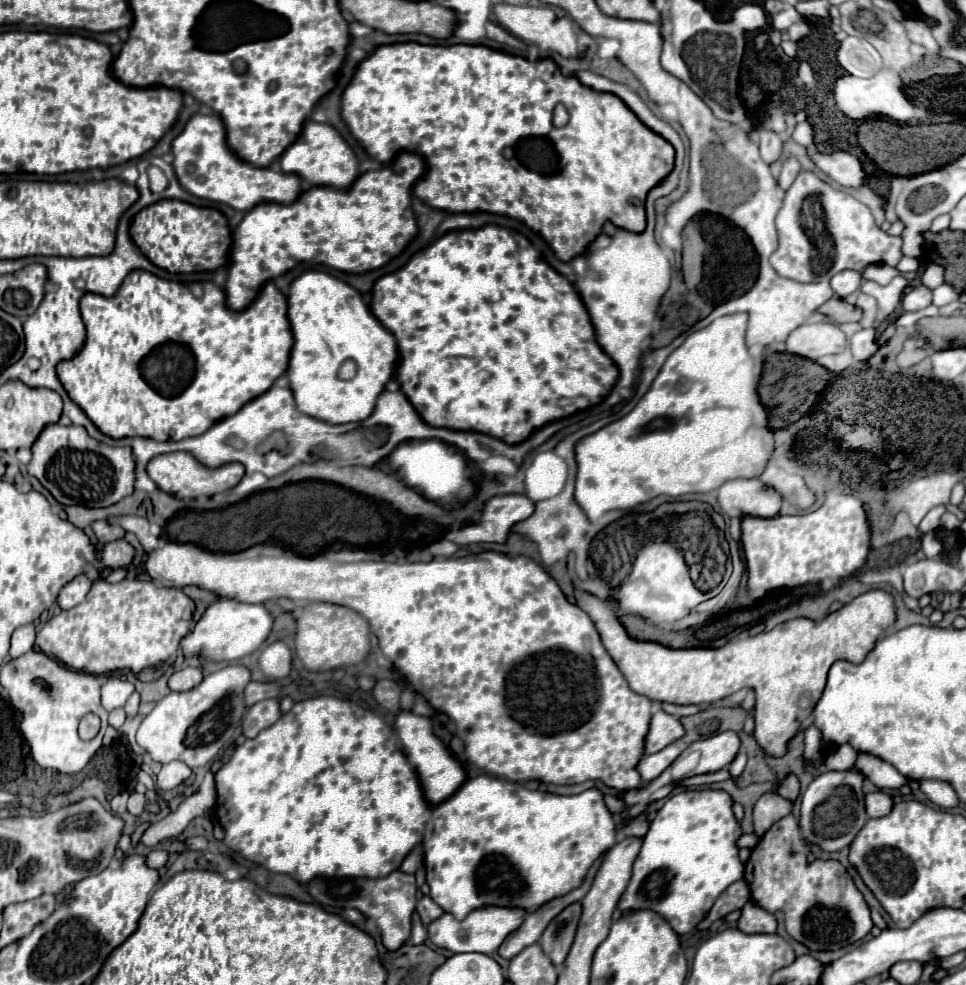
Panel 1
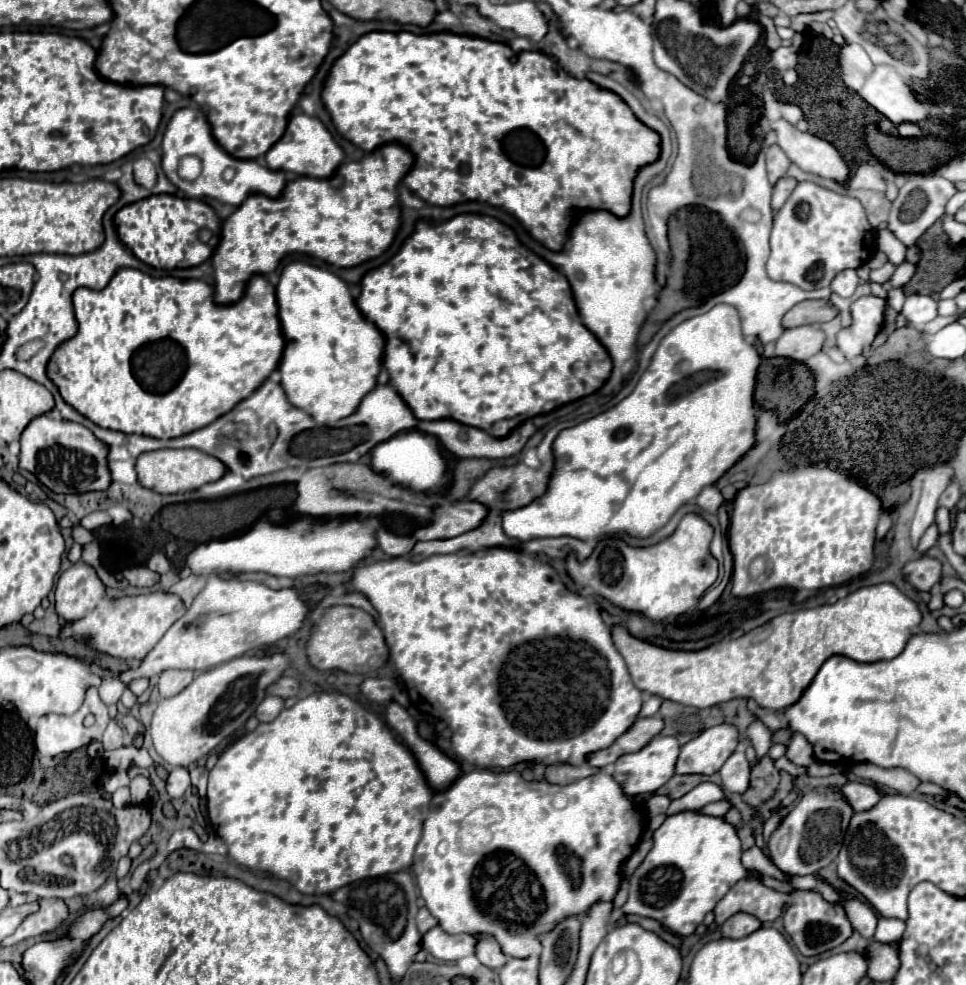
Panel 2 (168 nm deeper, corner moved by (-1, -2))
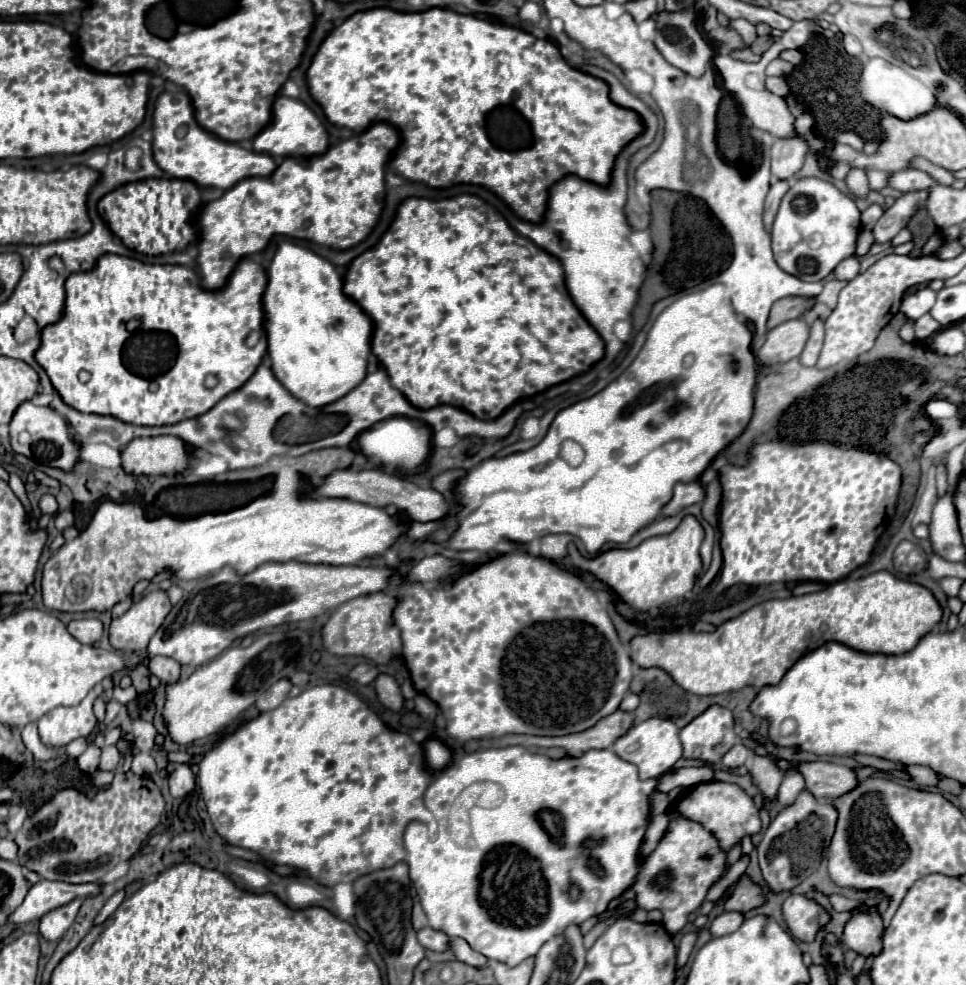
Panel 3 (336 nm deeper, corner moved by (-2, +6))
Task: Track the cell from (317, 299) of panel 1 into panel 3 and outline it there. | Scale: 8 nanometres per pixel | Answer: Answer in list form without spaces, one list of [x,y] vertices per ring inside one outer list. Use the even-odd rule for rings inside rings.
[[[281,242],[267,268],[263,314],[267,353],[261,364],[268,364],[297,400],[319,408],[361,384],[373,326],[361,306],[343,294],[343,282],[329,260],[293,242]]]

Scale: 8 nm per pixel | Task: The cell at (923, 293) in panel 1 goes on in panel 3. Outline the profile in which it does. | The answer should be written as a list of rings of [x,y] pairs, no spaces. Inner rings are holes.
[[[921,288],[913,294],[907,294],[903,298],[903,304],[901,304],[901,312],[911,318],[911,320],[917,320],[921,318],[923,314],[927,314],[931,310],[931,306],[935,304],[935,292],[931,288]]]

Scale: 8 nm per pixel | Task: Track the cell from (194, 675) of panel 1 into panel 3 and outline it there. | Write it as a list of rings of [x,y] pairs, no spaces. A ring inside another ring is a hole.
[[[153,656],[153,658],[149,658],[149,672],[153,676],[157,676],[161,682],[173,684],[179,680],[181,664],[173,658],[167,658],[167,656]]]

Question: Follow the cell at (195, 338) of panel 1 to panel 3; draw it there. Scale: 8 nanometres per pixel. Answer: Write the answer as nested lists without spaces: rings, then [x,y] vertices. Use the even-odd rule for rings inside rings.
[[[103,254],[97,258],[97,264],[89,270],[89,272],[75,272],[65,280],[65,308],[63,308],[63,316],[61,320],[57,320],[55,324],[49,324],[41,330],[41,346],[35,352],[35,360],[41,364],[41,368],[47,372],[47,376],[51,378],[53,388],[57,390],[57,394],[63,398],[63,402],[79,412],[87,412],[87,414],[101,414],[101,416],[113,416],[121,422],[129,422],[129,424],[137,424],[137,426],[165,426],[165,424],[177,424],[181,420],[187,418],[195,418],[205,414],[207,410],[211,410],[225,394],[237,390],[239,386],[243,386],[253,372],[257,370],[257,366],[261,364],[265,352],[267,352],[267,340],[265,336],[259,338],[259,342],[255,346],[247,346],[247,336],[251,332],[263,332],[263,306],[261,306],[261,298],[265,292],[265,284],[267,284],[267,276],[265,270],[249,260],[249,258],[241,258],[237,262],[237,266],[233,268],[227,284],[219,290],[205,290],[199,284],[199,276],[187,268],[187,266],[173,266],[173,264],[143,264],[139,260],[127,258],[127,256],[119,256],[119,254]],[[129,320],[137,320],[139,326],[137,330],[129,332],[127,330],[127,322]],[[85,370],[89,372],[89,380],[81,382],[79,380],[79,372]],[[207,376],[215,378],[215,386],[205,386]]]

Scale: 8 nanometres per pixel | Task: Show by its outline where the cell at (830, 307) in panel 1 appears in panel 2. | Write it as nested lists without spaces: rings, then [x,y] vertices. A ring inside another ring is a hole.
[[[804,300],[796,304],[784,316],[784,328],[796,328],[802,324],[824,324],[838,316],[838,310],[830,304],[830,300]]]

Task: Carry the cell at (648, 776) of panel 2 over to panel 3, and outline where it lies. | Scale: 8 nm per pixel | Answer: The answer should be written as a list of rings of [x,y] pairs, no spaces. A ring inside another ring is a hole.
[[[649,718],[649,720],[643,720],[643,722],[639,722],[639,724],[631,726],[621,738],[617,738],[617,740],[613,742],[611,750],[613,750],[619,758],[635,764],[635,766],[639,768],[639,776],[641,776],[643,780],[645,780],[645,778],[663,776],[665,772],[669,772],[669,770],[675,766],[675,762],[677,762],[677,760],[681,758],[681,754],[683,754],[683,750],[681,750],[681,740],[679,740],[679,728],[677,728],[671,720],[665,720],[665,718]],[[633,742],[639,742],[641,748],[639,748],[637,752],[627,752],[627,746],[633,744]]]

